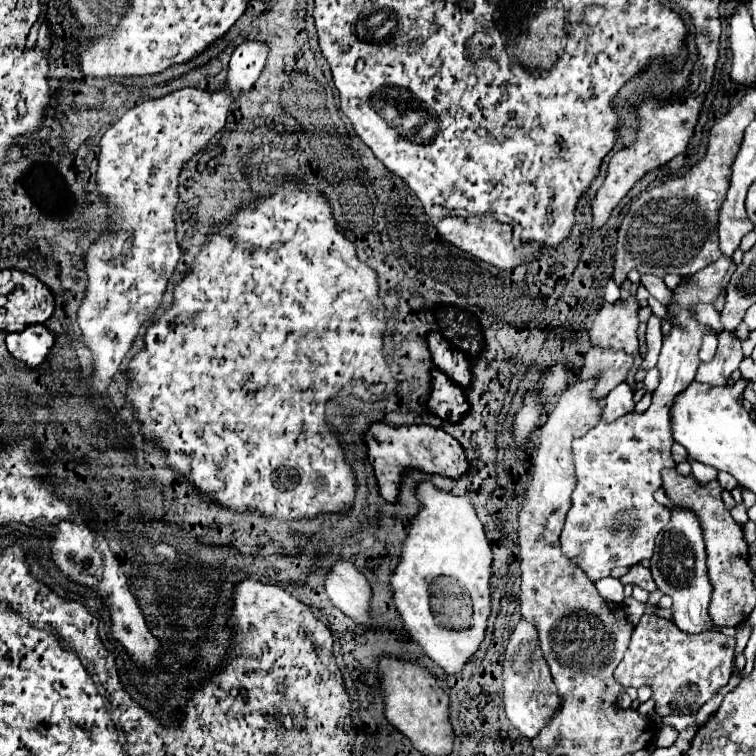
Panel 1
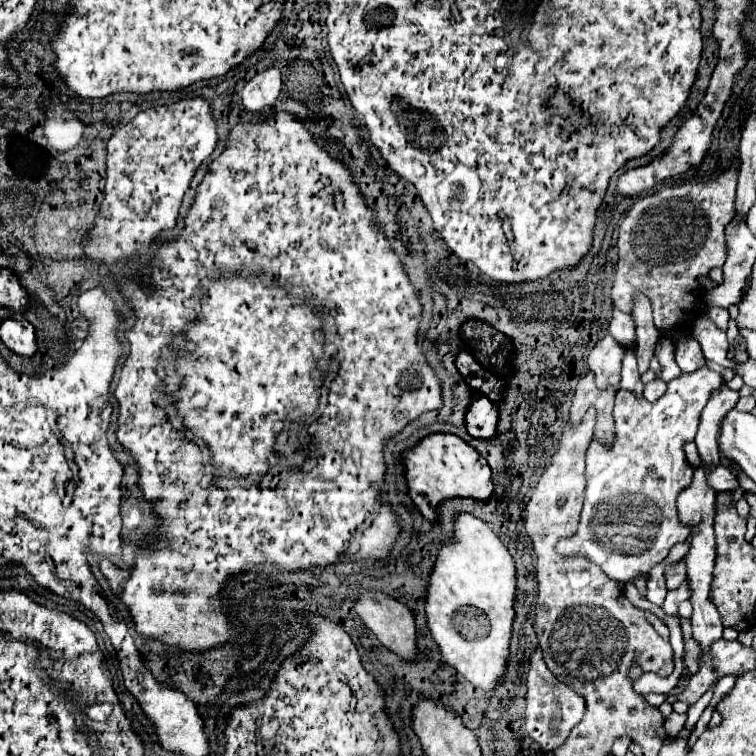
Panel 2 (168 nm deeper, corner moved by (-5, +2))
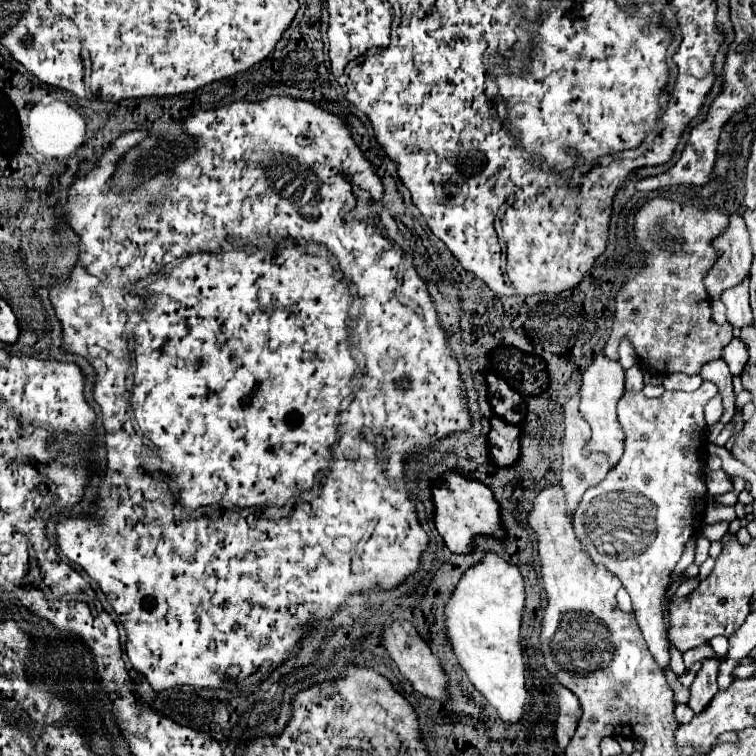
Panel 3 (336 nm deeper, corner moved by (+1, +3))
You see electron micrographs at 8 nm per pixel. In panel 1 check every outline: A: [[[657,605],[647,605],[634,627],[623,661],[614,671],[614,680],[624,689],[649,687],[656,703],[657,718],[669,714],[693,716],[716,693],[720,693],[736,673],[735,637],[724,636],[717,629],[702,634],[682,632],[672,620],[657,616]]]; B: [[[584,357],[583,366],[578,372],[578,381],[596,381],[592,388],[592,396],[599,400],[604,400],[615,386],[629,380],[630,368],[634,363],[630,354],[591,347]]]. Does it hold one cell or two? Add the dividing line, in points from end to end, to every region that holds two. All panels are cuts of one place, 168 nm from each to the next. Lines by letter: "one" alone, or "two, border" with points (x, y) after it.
A: one
B: one

